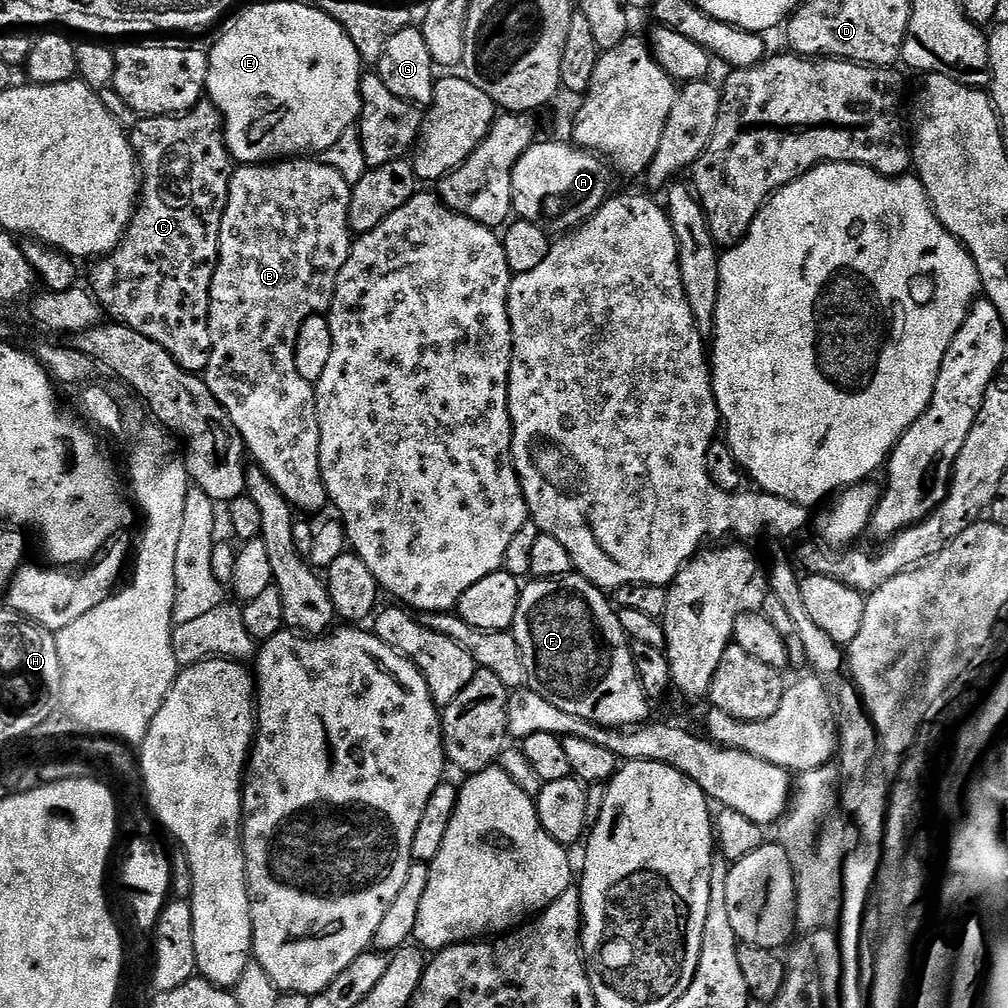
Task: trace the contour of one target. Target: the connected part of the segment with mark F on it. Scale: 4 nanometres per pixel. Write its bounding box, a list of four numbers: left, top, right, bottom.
[510,574,650,728]

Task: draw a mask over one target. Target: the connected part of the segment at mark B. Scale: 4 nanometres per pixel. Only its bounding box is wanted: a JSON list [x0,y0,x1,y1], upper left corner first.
[202,158,354,512]

